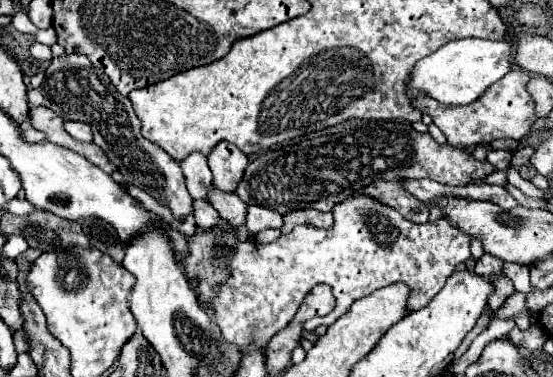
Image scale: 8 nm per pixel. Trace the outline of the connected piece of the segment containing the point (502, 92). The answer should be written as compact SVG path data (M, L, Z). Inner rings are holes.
M513 66L509 74L505 74L501 80L489 86L489 90L485 90L485 94L477 102L471 102L469 106L447 108L441 106L439 102L431 102L431 98L419 98L417 102L413 102L413 106L433 118L433 124L445 134L447 144L453 148L469 148L475 144L493 142L497 138L519 140L523 134L529 132L533 122L537 120L533 114L533 100L529 98L527 92L527 82L529 74Z

